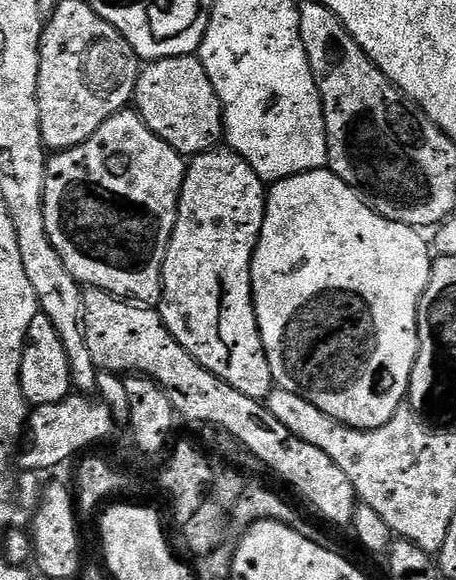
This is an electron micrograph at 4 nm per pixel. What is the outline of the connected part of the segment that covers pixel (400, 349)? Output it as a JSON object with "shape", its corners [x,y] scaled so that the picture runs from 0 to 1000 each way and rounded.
{"shape":[[[706,291],[640,302],[610,309],[588,324],[581,347],[581,379],[564,428],[555,438],[555,531],[564,541],[564,559],[572,569],[572,586],[594,629],[594,643],[605,666],[638,678],[656,678],[691,705],[708,705],[717,719],[759,729],[789,743],[831,740],[866,719],[866,712],[890,693],[897,678],[897,659],[919,602],[919,567],[914,566],[914,528],[932,503],[941,472],[950,462],[945,426],[921,397],[882,384],[857,381],[827,364],[811,360],[809,352],[779,328],[754,316],[730,295]]]}

